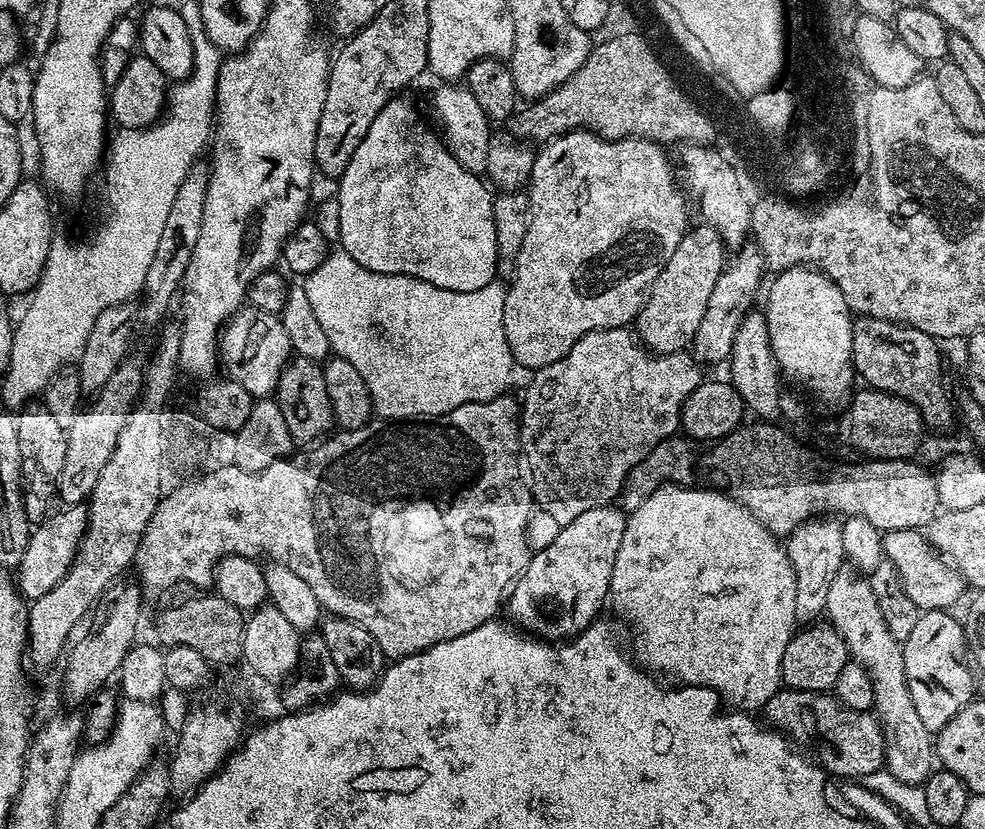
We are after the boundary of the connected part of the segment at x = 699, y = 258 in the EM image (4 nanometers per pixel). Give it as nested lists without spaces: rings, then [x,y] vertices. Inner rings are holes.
[[[693,227],[684,233],[682,242],[678,242],[678,250],[670,254],[670,262],[666,262],[662,274],[658,274],[652,283],[648,300],[634,321],[641,344],[653,354],[665,356],[671,352],[683,352],[695,341],[698,322],[702,322],[702,314],[706,314],[714,282],[718,282],[725,270],[724,241],[714,229],[699,227]]]

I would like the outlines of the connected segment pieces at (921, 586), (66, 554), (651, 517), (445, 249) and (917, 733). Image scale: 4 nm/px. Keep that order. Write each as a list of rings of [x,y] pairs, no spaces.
[[[907,528],[906,530],[894,530],[883,533],[884,538],[884,560],[894,566],[898,578],[902,582],[902,590],[906,590],[906,595],[910,597],[910,602],[914,606],[925,612],[933,612],[936,608],[945,610],[951,609],[951,604],[956,604],[960,600],[960,595],[966,592],[966,585],[959,572],[932,547],[927,535],[921,529]]]
[[[69,504],[59,510],[53,511],[41,524],[35,525],[28,538],[18,569],[18,587],[29,602],[42,598],[42,594],[50,594],[50,590],[64,580],[80,548],[84,531],[88,529],[88,509],[84,504]]]
[[[663,484],[658,490],[654,490],[654,494],[650,494],[650,498],[646,498],[646,502],[642,502],[642,506],[638,506],[638,510],[627,513],[628,521],[626,522],[626,530],[622,530],[622,546],[618,546],[618,558],[614,558],[614,574],[610,578],[610,608],[612,604],[613,610],[616,611],[622,619],[628,620],[629,626],[636,631],[636,656],[634,652],[635,663],[656,674],[665,672],[666,675],[673,676],[673,678],[676,679],[673,681],[679,682],[684,686],[712,688],[717,692],[721,701],[723,701],[729,709],[760,710],[763,709],[765,702],[768,701],[775,692],[779,692],[782,687],[780,678],[782,654],[786,654],[786,646],[791,642],[792,637],[798,628],[798,621],[796,618],[796,575],[794,574],[792,563],[788,557],[787,547],[785,547],[777,537],[773,536],[770,530],[766,530],[766,526],[762,526],[762,522],[758,522],[758,518],[754,518],[754,514],[750,514],[750,510],[745,508],[735,496],[728,495],[727,491],[724,490],[715,492],[712,488],[696,487],[697,486],[685,486],[683,484]]]
[[[394,98],[389,104],[382,106],[382,110],[378,110],[378,118],[374,118],[370,130],[366,130],[366,138],[362,138],[362,142],[358,142],[358,150],[354,150],[354,158],[350,158],[350,166],[346,166],[346,170],[338,177],[338,184],[340,184],[340,193],[338,193],[340,201],[339,247],[348,252],[350,258],[354,258],[354,262],[358,262],[358,266],[366,266],[366,270],[374,270],[378,274],[417,276],[434,286],[443,288],[487,289],[488,283],[494,278],[497,279],[498,276],[498,246],[495,245],[493,193],[490,191],[489,185],[477,173],[466,170],[466,166],[462,166],[462,162],[458,162],[458,158],[454,158],[454,154],[444,143],[441,133],[435,127],[428,128],[427,122],[416,113],[415,106],[408,100],[400,99],[404,98]]]
[[[844,566],[836,573],[834,582],[830,582],[830,590],[826,594],[824,607],[827,623],[838,630],[838,634],[846,642],[848,655],[855,663],[862,665],[872,679],[874,686],[874,715],[884,730],[884,762],[886,770],[898,778],[898,782],[923,785],[934,771],[934,734],[926,730],[922,718],[918,718],[918,710],[910,699],[910,686],[906,686],[906,664],[904,662],[903,643],[890,634],[890,626],[882,618],[882,610],[878,607],[878,598],[874,598],[874,590],[870,582],[851,566]]]

